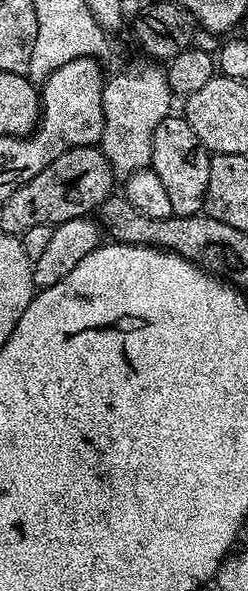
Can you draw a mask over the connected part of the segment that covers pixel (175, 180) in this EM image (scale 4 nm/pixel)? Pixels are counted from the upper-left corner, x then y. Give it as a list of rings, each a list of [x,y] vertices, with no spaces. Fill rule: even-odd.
[[[169,115],[154,127],[151,169],[162,179],[170,207],[178,217],[195,217],[203,210],[206,183],[210,183],[210,151],[194,135],[190,123],[180,115]]]

